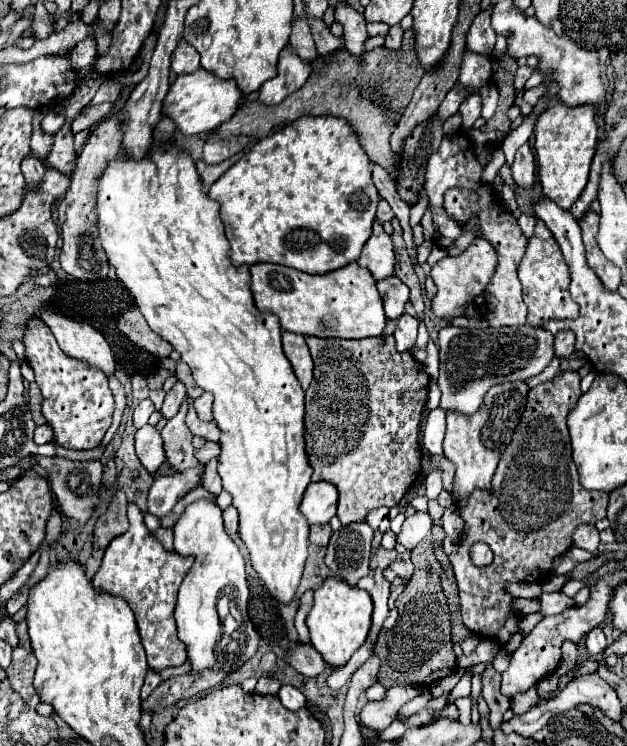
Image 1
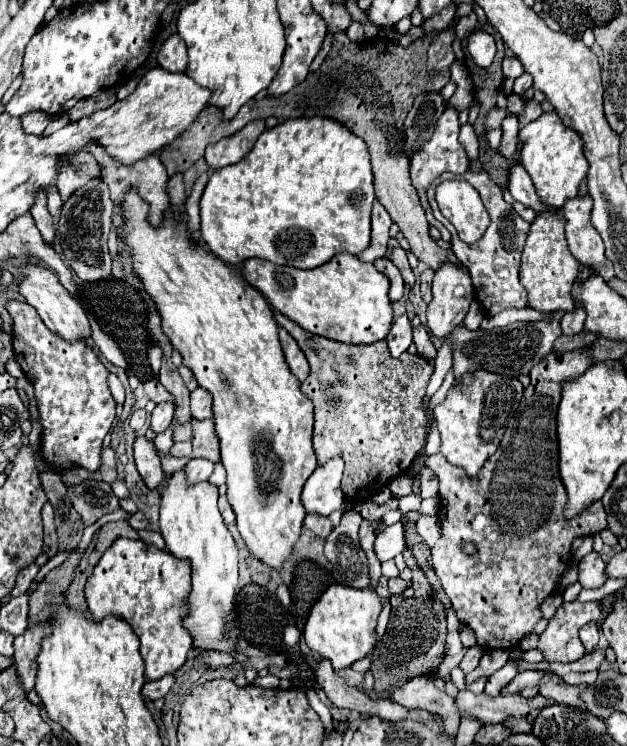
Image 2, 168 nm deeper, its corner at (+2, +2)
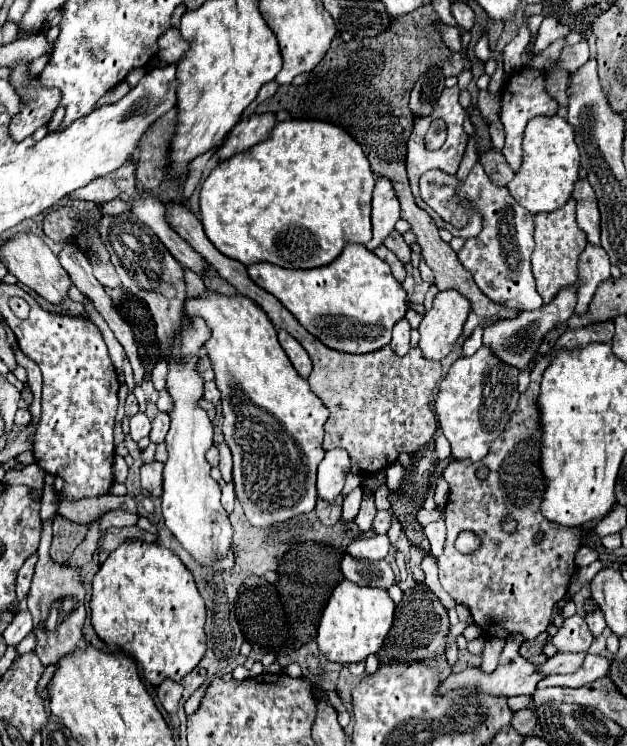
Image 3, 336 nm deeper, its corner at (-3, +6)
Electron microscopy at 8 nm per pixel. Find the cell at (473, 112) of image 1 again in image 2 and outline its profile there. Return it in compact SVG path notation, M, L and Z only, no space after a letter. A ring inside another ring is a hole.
M463 124L463 126L461 126L459 140L461 140L461 144L465 146L469 160L477 160L477 148L479 148L479 140L477 140L477 134L475 134L475 130L473 130L473 126L471 126L471 124Z

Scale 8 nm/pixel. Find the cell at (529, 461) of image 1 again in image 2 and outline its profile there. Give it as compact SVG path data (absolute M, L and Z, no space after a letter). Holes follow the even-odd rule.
M587 348L573 352L551 352L529 372L531 384L525 388L523 400L517 414L507 426L507 432L499 444L499 450L485 462L477 478L469 478L463 468L447 462L447 458L437 452L425 456L423 466L433 470L439 478L439 520L443 534L437 544L431 548L433 568L449 596L453 610L461 624L469 626L477 634L477 644L489 650L513 650L519 640L531 634L535 622L541 618L539 604L555 590L559 576L569 566L571 542L577 536L591 536L601 532L607 526L607 516L601 500L589 504L585 512L575 518L565 518L565 486L561 484L559 474L559 456L557 456L557 404L561 402L561 388L571 378L583 376L591 366ZM463 544L475 544L475 554L465 554Z

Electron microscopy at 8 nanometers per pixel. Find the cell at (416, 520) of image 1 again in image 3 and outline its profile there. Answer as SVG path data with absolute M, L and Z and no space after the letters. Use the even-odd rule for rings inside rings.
M386 534L380 536L368 536L362 540L354 540L348 544L346 552L354 558L364 558L364 560L382 560L386 558L390 550L390 540Z

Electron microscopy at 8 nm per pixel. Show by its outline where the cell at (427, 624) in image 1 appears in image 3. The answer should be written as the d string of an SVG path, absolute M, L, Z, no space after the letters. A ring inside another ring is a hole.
M418 584L412 590L404 592L402 602L396 606L394 626L390 628L384 646L376 654L382 664L394 664L394 662L406 662L406 660L428 660L436 658L444 652L446 646L446 634L448 634L448 614L442 602L424 586Z

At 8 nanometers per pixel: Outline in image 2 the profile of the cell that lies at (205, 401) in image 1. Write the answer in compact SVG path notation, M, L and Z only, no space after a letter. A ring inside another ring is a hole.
M197 388L191 392L191 414L193 418L197 420L205 420L205 418L211 418L211 398L209 398L209 392L205 388Z

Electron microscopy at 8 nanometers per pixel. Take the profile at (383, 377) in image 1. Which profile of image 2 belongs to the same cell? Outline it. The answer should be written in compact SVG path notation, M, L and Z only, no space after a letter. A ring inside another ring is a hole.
M275 312L275 318L279 326L297 340L311 364L311 372L301 384L301 392L315 406L313 448L319 466L333 456L343 458L345 500L357 504L373 498L389 484L389 480L407 472L425 446L429 418L423 402L433 364L423 356L409 352L393 358L385 340L353 346L341 344L305 332L279 312Z

